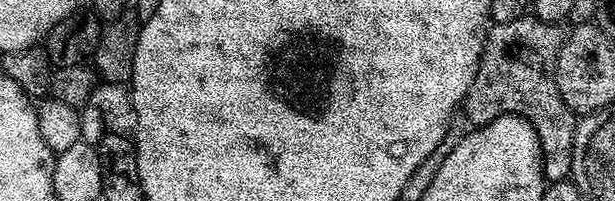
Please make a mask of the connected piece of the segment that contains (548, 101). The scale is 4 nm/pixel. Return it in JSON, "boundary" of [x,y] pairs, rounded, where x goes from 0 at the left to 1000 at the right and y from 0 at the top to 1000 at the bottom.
{"boundary":[[[867,80],[803,109],[790,154],[777,353],[758,463],[754,552],[766,632],[790,627],[816,567],[842,567],[872,637],[881,721],[881,846],[889,910],[917,905],[930,871],[930,756],[940,587],[917,517],[901,393],[917,149],[912,124]]]}

